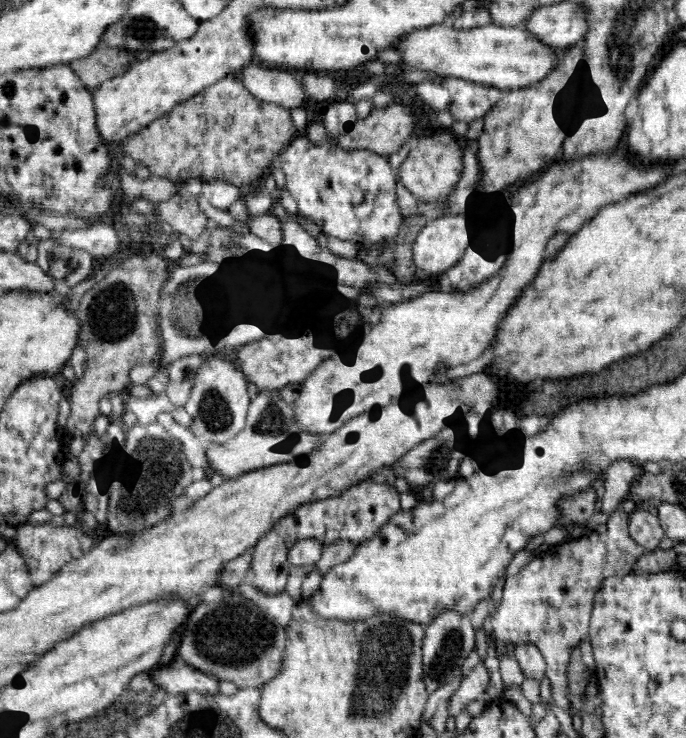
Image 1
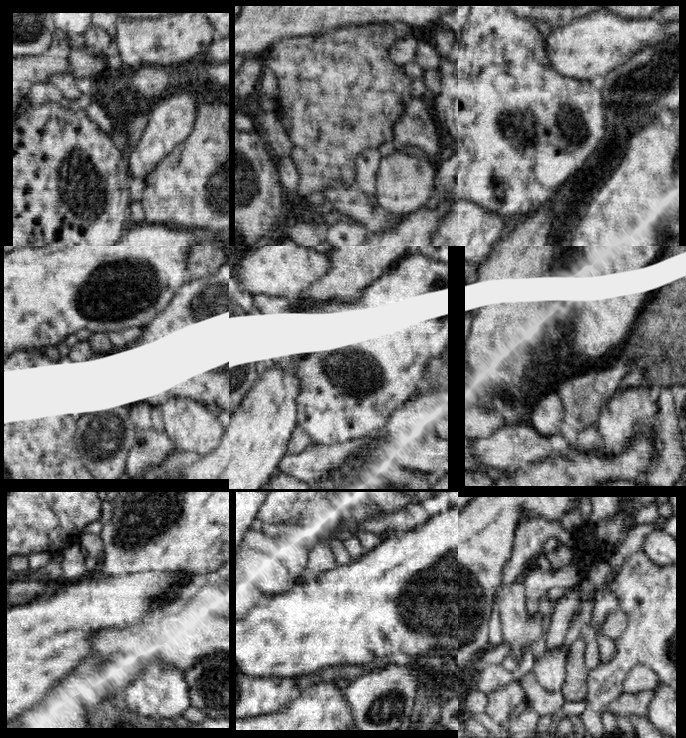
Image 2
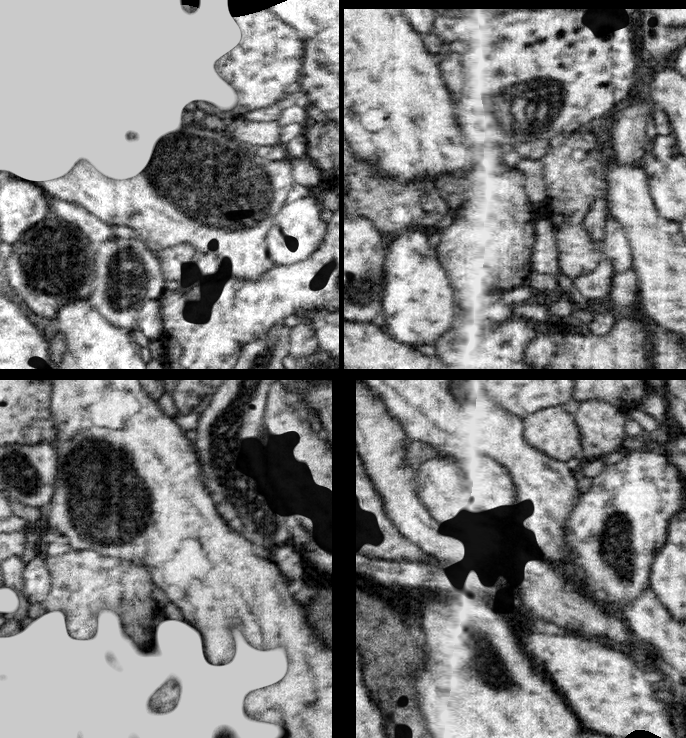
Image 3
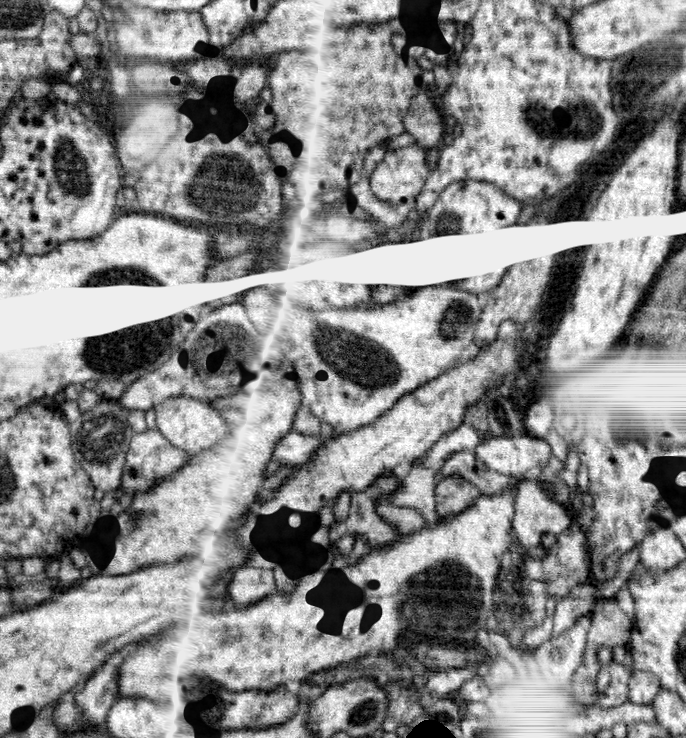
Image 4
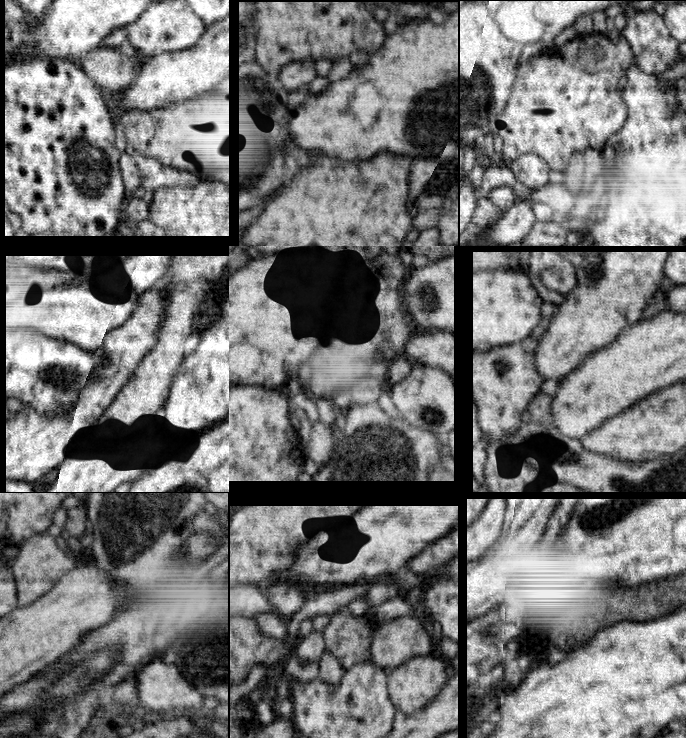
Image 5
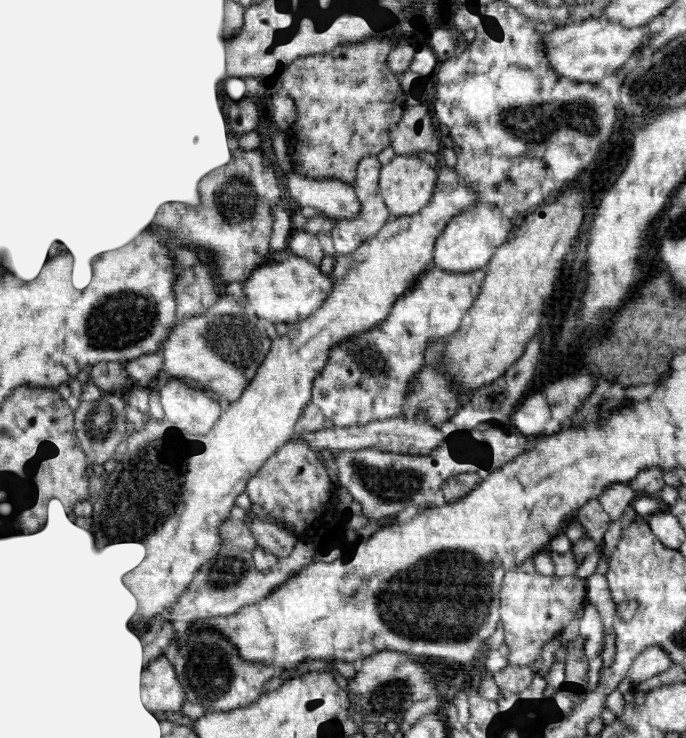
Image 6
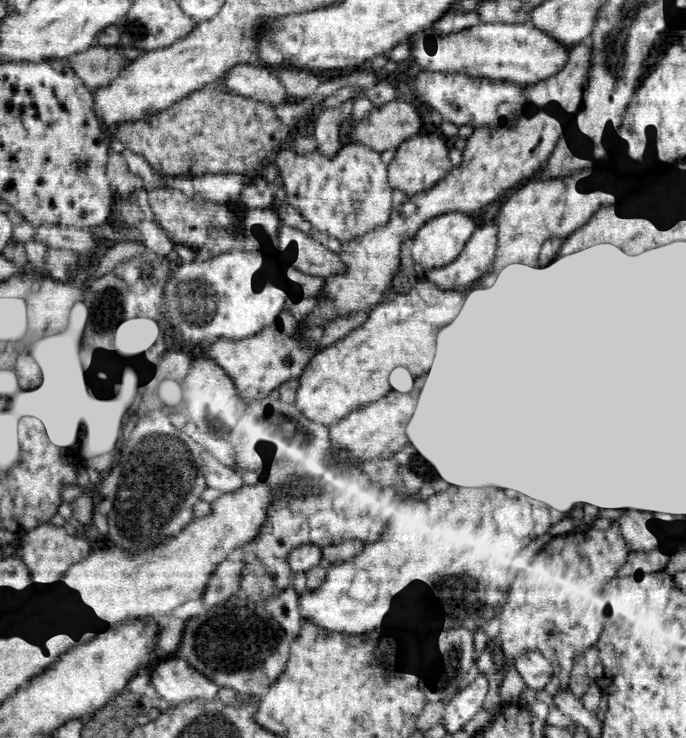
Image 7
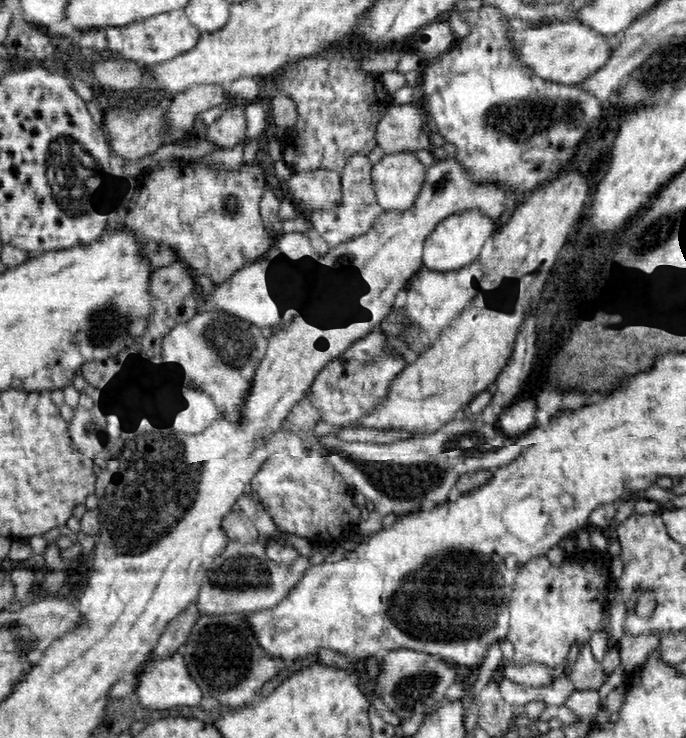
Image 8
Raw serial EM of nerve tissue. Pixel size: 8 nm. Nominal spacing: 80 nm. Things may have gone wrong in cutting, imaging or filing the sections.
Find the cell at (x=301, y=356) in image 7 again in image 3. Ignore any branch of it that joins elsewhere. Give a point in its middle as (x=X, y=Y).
(x=204, y=330)

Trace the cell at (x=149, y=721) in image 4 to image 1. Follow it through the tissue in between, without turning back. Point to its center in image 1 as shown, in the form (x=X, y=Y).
(x=178, y=678)

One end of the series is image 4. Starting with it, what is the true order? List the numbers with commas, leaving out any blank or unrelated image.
4, 2, 6, 8, 3, 5, 7, 1

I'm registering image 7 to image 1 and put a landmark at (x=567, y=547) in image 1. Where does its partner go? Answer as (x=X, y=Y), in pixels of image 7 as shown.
(x=561, y=545)

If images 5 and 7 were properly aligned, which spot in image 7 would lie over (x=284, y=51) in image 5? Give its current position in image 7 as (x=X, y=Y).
(x=283, y=536)

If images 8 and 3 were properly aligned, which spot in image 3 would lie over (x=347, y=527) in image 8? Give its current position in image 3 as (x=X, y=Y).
(x=172, y=387)

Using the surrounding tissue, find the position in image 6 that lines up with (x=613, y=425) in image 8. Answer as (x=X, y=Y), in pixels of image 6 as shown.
(x=622, y=424)

